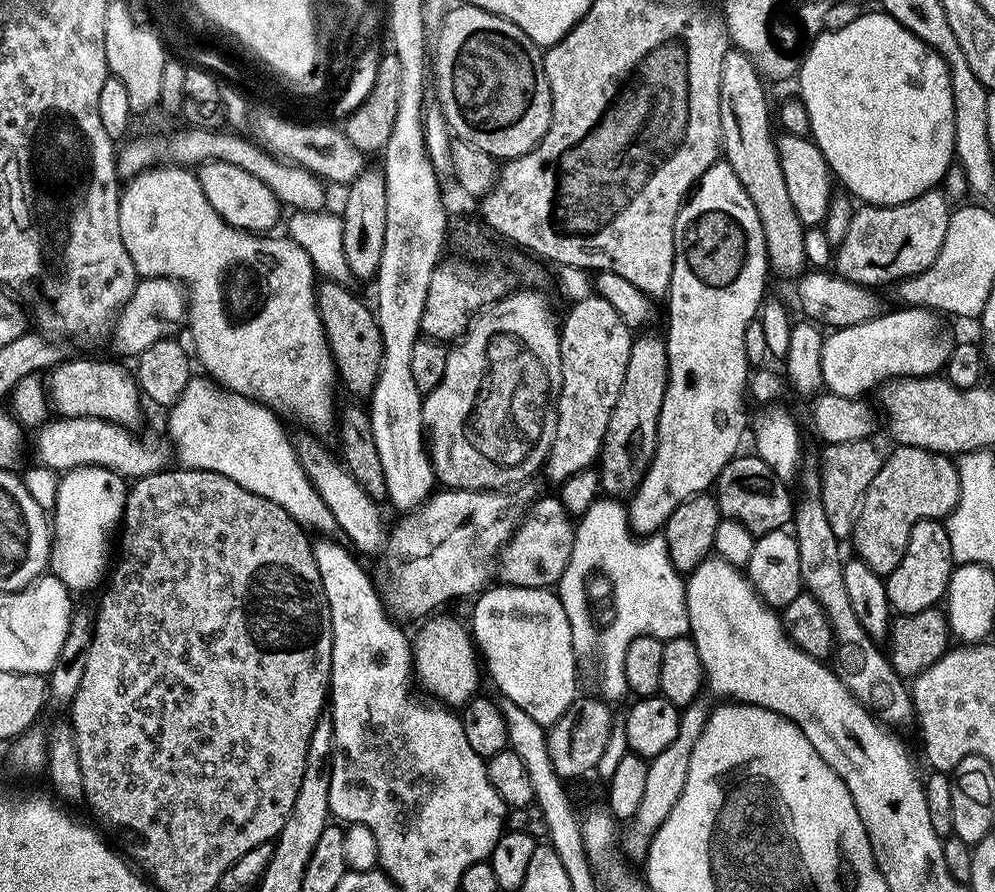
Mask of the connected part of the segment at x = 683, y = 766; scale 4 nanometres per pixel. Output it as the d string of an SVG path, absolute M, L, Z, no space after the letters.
M699 699L682 709L678 738L674 738L674 742L670 742L670 746L666 746L666 750L662 750L662 754L648 760L646 791L642 793L642 802L638 805L636 815L625 827L629 828L625 832L623 829L622 832L622 848L624 846L625 850L636 860L643 861L647 857L653 834L658 830L658 826L662 826L662 822L666 820L670 810L674 810L674 802L678 802L678 798L686 786L686 774L690 774L688 759L692 757L696 739L700 737L704 724L708 721L710 708L704 703L703 699Z

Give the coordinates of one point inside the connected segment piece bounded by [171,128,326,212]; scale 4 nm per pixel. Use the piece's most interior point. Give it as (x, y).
(303, 191)

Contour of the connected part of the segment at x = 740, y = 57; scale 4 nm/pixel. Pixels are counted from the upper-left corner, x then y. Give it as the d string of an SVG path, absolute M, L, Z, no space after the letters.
M729 50L726 54L726 58L722 62L722 82L720 83L720 142L722 145L722 156L726 163L734 170L736 174L738 174L738 180L742 182L742 186L746 190L748 194L750 194L750 198L754 202L754 206L758 210L758 214L762 218L762 224L764 226L764 233L766 234L766 242L768 243L768 259L770 261L771 267L773 269L776 268L780 272L786 272L790 276L794 276L794 278L799 277L801 273L805 271L809 267L808 260L812 263L812 266L824 266L824 263L829 263L830 257L833 255L834 248L833 245L829 244L827 235L819 227L812 226L809 227L806 231L806 225L803 221L800 220L799 214L796 213L794 206L790 200L790 194L786 192L786 178L784 177L784 171L782 170L782 166L780 165L780 152L776 148L777 137L775 135L772 136L772 122L774 126L774 116L768 113L768 96L764 93L764 84L765 81L762 79L760 75L760 71L757 70L756 64L745 54L745 52L741 52L739 50Z

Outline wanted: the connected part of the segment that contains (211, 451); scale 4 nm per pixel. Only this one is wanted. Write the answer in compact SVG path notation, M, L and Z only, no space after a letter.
M192 378L179 401L167 413L168 430L179 465L220 473L244 489L298 514L305 525L313 524L324 534L335 533L338 527L334 514L310 482L295 443L279 420L281 417L268 405L231 390L220 389L216 396L212 396L217 388L213 381Z

